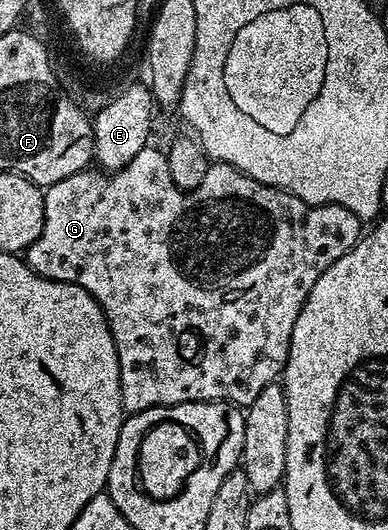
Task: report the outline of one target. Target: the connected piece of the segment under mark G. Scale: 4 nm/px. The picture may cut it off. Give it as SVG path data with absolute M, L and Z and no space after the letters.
M155 145L144 147L142 153L137 153L132 161L117 171L105 173L100 169L92 170L74 173L44 191L44 224L42 233L38 233L38 241L28 246L28 267L47 279L78 285L86 289L90 297L94 297L116 342L120 392L125 412L135 413L151 407L173 407L179 403L222 402L241 409L248 408L254 397L258 397L258 393L266 389L266 385L281 378L288 360L294 321L298 321L298 313L302 313L302 305L306 297L310 297L314 281L318 281L318 277L322 277L322 273L326 273L326 269L330 269L330 265L334 265L334 261L338 261L338 257L342 257L360 239L362 220L342 205L303 203L297 195L254 181L229 163L209 162L206 177L202 177L202 185L198 185L198 189L193 191L183 191L178 189L178 185L174 185L170 177L167 154L161 148L159 151Z

